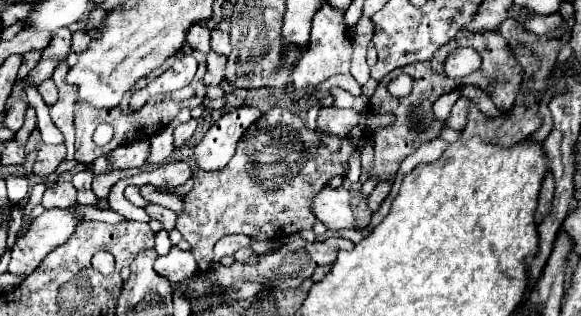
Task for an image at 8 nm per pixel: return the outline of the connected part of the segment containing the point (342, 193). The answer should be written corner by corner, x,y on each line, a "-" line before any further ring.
324,187
320,195
316,195
312,203
312,211
328,229
356,229
356,217
354,207
350,205
350,191
344,187
330,189

